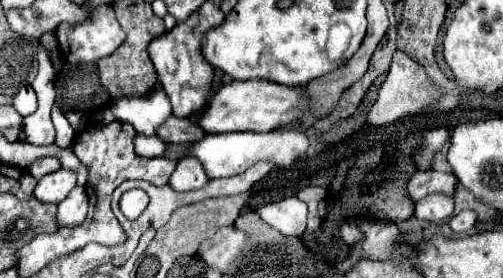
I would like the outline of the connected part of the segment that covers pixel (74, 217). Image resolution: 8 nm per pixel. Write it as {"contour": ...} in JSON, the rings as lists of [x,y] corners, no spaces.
{"contour":[[[75,186],[71,190],[71,194],[57,206],[57,220],[59,226],[77,226],[85,220],[87,216],[87,194],[85,194],[85,186]]]}

